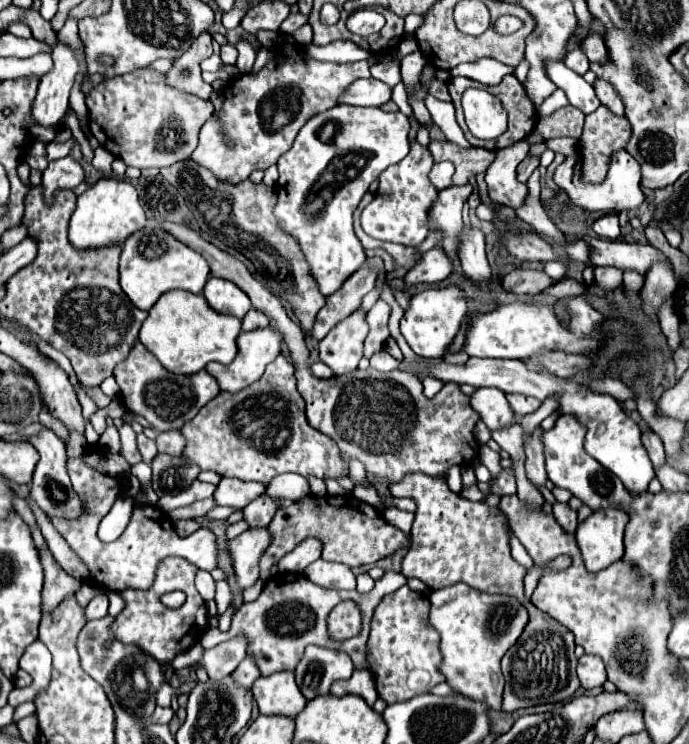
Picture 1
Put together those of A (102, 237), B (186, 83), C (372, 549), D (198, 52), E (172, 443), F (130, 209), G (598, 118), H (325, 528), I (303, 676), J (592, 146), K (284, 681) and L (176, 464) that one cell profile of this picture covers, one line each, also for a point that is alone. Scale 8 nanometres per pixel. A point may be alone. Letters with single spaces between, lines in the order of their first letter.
A F
B D
C H
E
G J
I
K
L

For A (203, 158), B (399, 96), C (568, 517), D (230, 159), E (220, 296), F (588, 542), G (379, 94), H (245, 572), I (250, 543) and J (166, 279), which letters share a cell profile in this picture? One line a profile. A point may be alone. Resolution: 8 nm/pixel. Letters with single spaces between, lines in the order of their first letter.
A D
B
C
E
F
G
H I
J

